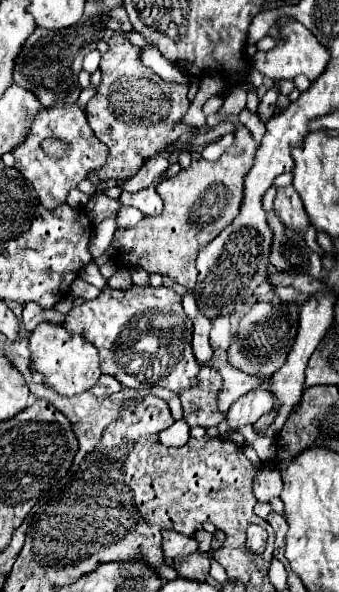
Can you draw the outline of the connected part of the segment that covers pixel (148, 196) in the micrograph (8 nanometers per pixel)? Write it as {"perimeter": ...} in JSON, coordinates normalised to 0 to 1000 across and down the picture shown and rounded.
{"perimeter":[[[448,313],[437,319],[407,323],[407,326],[360,323],[354,340],[366,346],[389,346],[389,350],[413,353],[425,363],[472,363],[472,356],[484,350],[484,340],[466,333],[466,326],[460,326],[460,319]]]}

